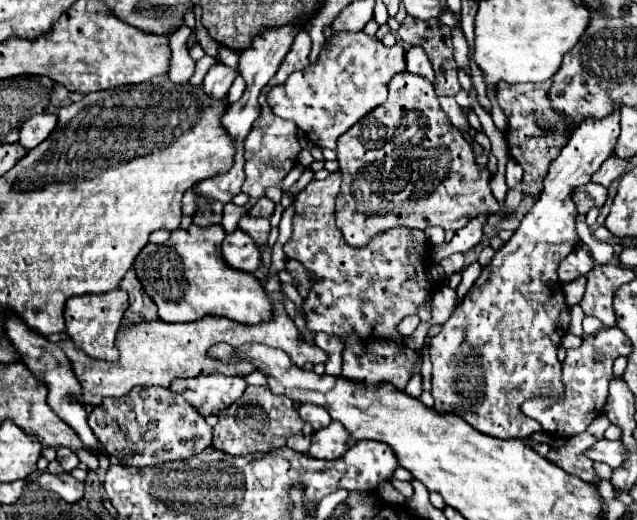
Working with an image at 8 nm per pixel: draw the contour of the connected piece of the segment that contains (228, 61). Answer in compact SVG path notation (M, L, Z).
M220 46L220 52L218 52L218 62L222 62L224 66L228 68L238 68L238 56L240 52L232 50L232 48L226 48L226 46Z

